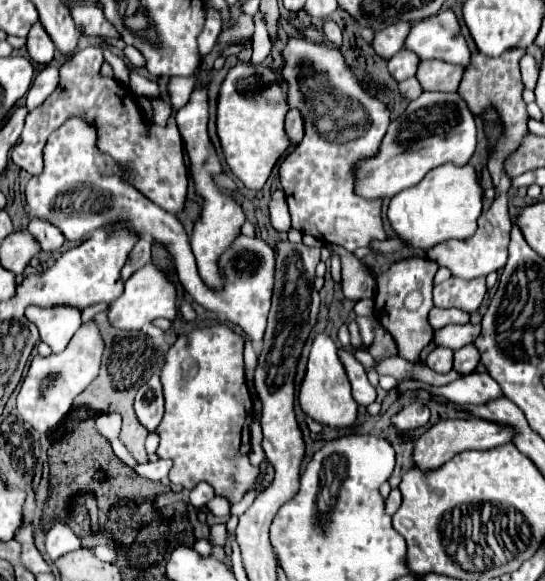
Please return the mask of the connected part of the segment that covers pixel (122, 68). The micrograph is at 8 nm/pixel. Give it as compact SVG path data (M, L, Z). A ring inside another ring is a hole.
M103 49L103 55L105 55L105 61L109 61L109 63L111 63L115 79L117 79L117 81L121 81L121 83L129 83L127 63L125 63L117 53L113 53L113 51L109 51L109 49Z

